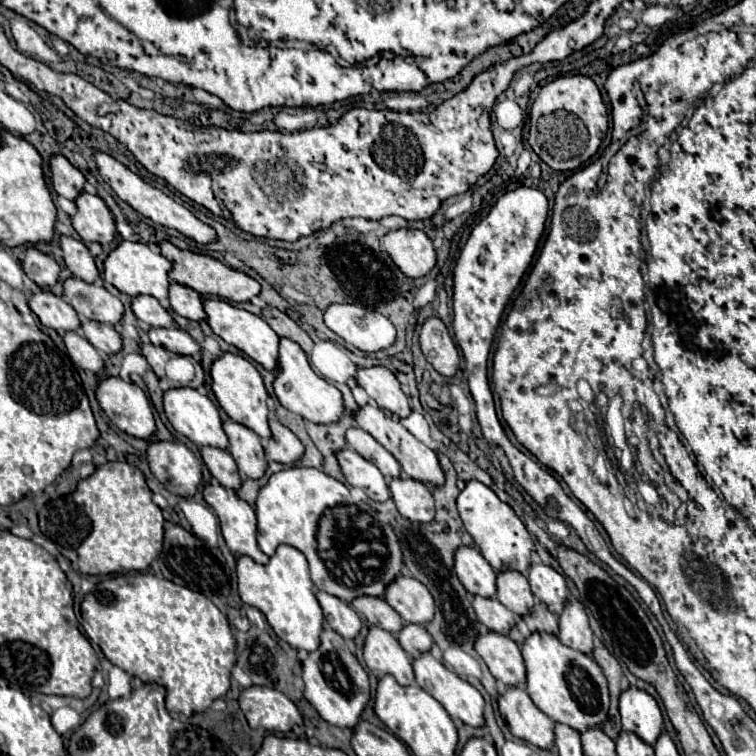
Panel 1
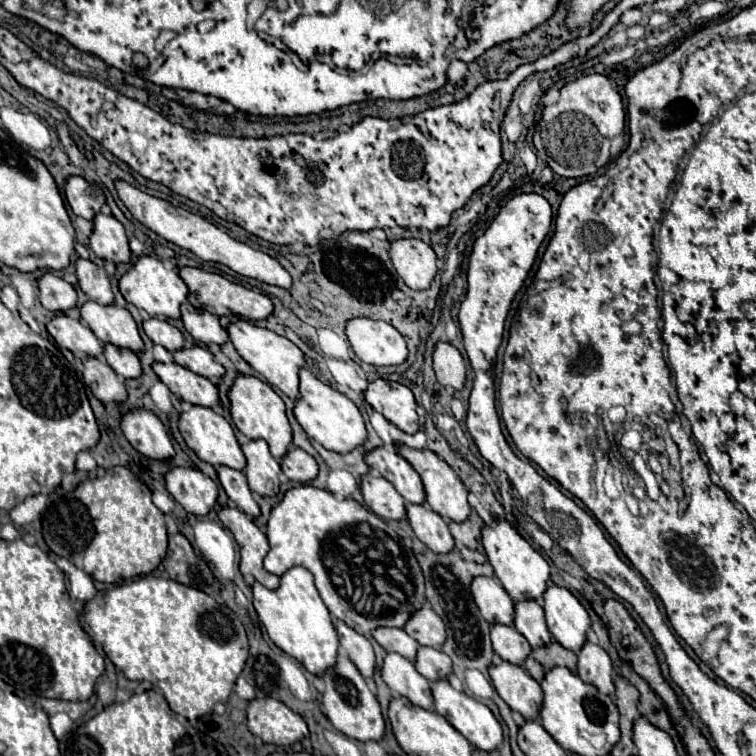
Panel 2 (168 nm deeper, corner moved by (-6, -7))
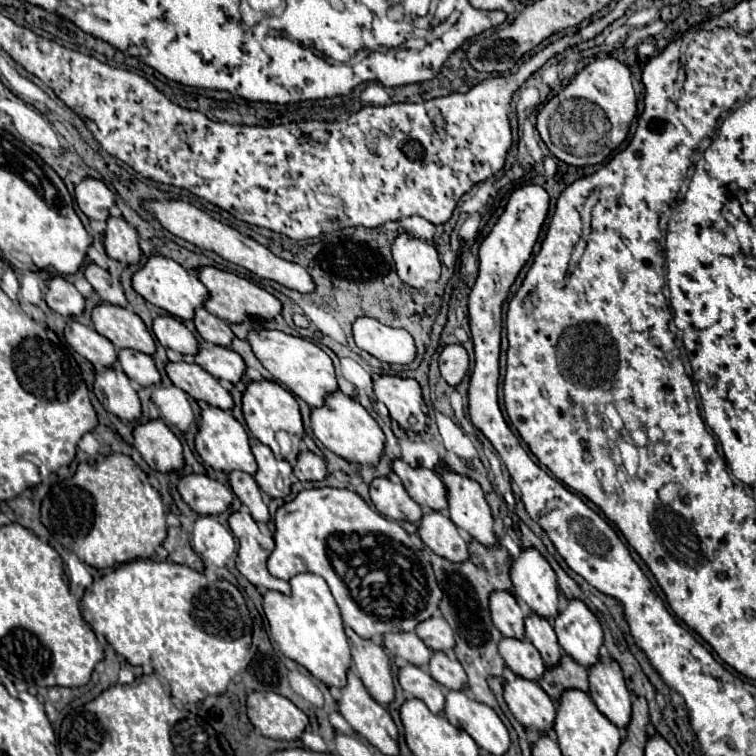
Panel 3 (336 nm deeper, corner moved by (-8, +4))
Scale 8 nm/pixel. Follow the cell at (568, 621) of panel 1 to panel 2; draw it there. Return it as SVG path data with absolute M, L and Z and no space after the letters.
M590 640L584 642L584 646L578 652L578 676L582 680L588 680L590 684L596 684L600 692L612 694L614 692L614 670L612 670L612 660L606 654L604 648L598 644L592 644Z

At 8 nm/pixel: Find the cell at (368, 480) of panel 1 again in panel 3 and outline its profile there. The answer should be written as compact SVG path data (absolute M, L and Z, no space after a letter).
M374 479L370 483L370 497L380 515L394 521L418 523L422 519L422 507L406 493L400 483L392 479Z

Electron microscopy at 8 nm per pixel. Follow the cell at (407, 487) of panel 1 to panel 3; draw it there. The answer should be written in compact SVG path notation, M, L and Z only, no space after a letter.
M426 513L420 521L418 535L424 541L424 545L436 555L452 563L468 561L468 543L462 539L458 527L444 513Z

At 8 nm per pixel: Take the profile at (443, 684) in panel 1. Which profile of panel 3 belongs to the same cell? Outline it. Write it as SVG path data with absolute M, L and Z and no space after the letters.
M448 691L446 717L488 753L504 755L510 749L510 735L500 717L488 705L470 701L462 691Z

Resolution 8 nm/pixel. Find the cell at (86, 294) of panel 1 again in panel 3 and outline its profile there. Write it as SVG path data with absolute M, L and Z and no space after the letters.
M102 303L92 311L94 329L106 337L116 349L132 349L146 355L156 351L154 339L142 319L124 307Z

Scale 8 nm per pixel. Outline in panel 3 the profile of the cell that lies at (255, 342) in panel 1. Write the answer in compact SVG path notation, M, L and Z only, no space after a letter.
M270 329L252 331L248 335L248 343L252 345L252 351L260 359L260 363L276 377L276 381L284 385L288 391L292 391L296 397L304 399L312 409L322 407L326 395L338 391L332 359L316 343Z

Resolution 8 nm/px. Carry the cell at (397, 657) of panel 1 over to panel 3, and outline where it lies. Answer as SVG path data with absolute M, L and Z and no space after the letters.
M404 665L400 667L398 681L408 695L424 701L432 713L444 715L442 711L444 711L446 689L442 689L442 685L438 685L426 671L422 671L416 665Z

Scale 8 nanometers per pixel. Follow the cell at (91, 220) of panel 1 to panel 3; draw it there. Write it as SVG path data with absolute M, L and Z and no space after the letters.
M118 217L108 219L108 227L104 233L104 247L106 247L108 257L112 257L120 263L134 265L142 257L142 251L138 247L136 229Z

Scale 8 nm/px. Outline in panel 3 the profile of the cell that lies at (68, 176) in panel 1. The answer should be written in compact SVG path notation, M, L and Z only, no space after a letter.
M84 179L76 185L76 203L88 219L106 221L110 217L110 207L114 205L114 193L98 179Z

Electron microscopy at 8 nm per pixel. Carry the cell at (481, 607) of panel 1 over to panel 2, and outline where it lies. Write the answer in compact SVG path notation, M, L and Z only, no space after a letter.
M496 622L490 628L490 636L492 636L494 652L500 654L500 658L520 666L524 664L524 656L528 656L528 648L532 646L528 644L528 640L524 640L524 636L514 626Z

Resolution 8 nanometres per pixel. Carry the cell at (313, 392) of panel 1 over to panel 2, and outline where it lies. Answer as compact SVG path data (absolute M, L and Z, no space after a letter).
M308 366L300 368L300 396L294 400L294 416L310 438L334 452L348 452L366 440L366 426L356 404L336 388L318 380Z

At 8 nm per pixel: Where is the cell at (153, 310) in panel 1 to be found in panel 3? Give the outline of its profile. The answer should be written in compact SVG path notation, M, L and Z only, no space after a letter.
M170 315L156 317L152 329L162 347L172 349L180 355L196 355L198 353L196 337L176 317L170 317Z

